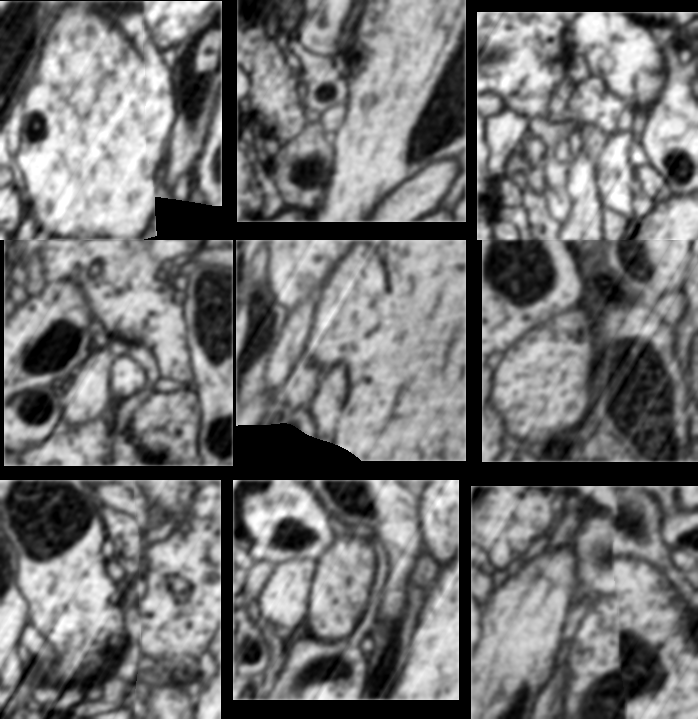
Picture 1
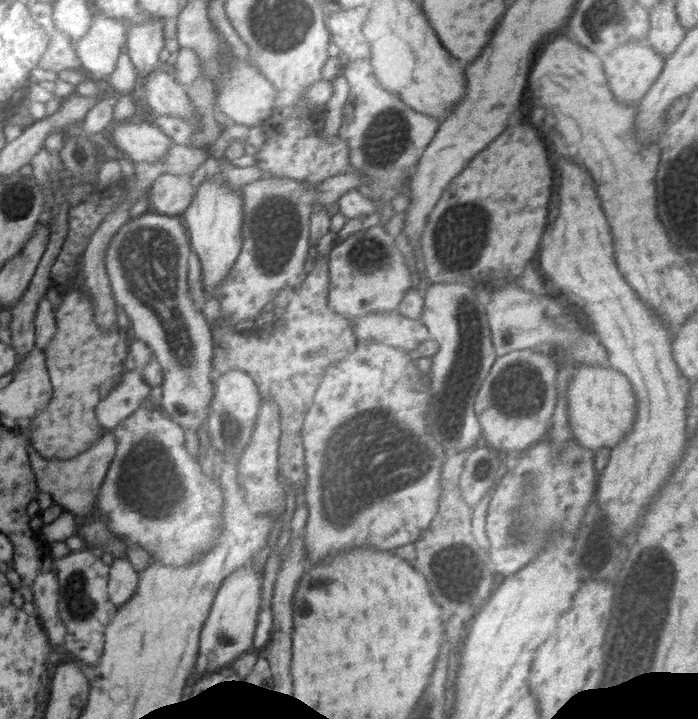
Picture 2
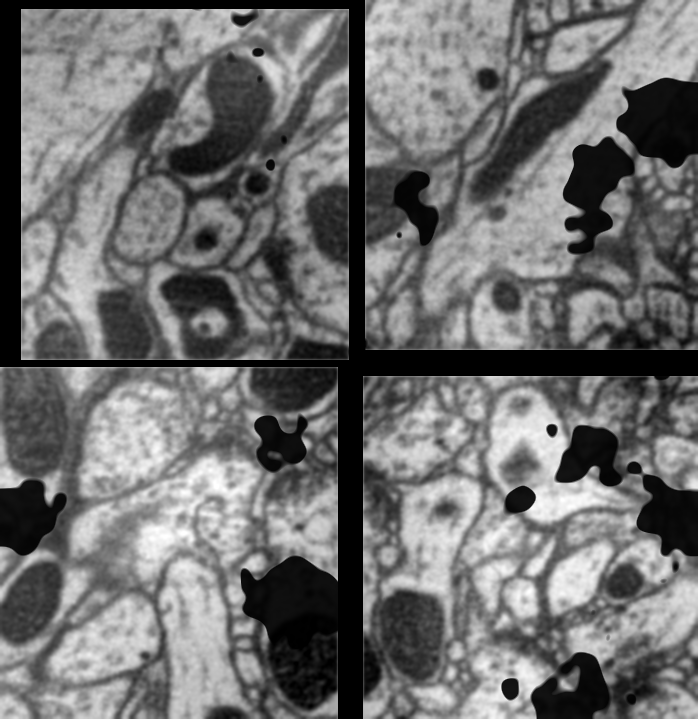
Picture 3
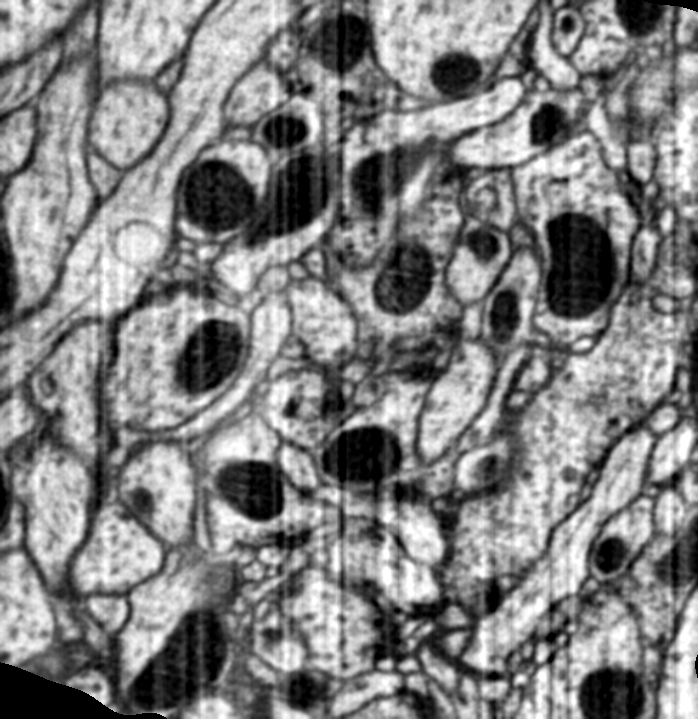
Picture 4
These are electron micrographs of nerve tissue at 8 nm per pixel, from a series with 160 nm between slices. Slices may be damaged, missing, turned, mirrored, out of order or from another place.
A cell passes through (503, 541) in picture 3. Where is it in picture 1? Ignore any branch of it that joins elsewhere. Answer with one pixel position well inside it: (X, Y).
(166, 428)

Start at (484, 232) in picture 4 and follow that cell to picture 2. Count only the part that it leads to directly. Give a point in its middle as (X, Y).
(235, 408)

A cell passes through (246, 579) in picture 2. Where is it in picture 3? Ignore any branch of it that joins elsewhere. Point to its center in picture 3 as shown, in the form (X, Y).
(568, 48)

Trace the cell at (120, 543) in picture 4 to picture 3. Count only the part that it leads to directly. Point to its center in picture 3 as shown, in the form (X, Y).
(119, 637)

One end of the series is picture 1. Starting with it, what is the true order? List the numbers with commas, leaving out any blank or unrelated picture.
1, 3, 2, 4

